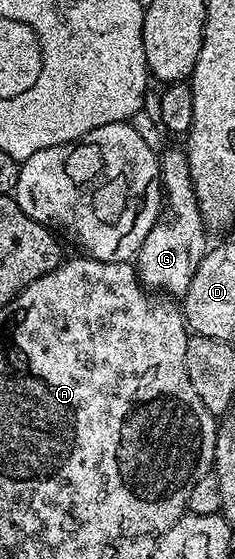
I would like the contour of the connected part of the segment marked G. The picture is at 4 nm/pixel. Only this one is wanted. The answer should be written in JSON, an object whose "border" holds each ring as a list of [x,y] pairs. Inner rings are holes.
{"border":[[[182,148],[167,149],[159,157],[159,176],[164,195],[159,222],[145,235],[133,264],[139,280],[148,290],[181,299],[187,293],[189,283],[209,248],[209,230],[203,224],[201,211],[197,207],[197,197],[189,175],[189,163]],[[160,289],[160,290],[159,290]],[[167,293],[172,293],[167,294]]]}

